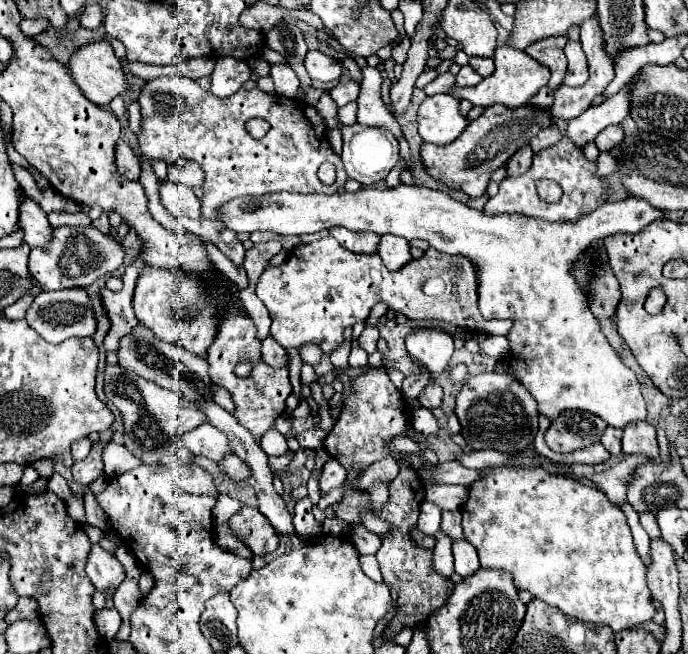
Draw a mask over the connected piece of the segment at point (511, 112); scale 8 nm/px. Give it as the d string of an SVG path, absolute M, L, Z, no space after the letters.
M501 105L485 107L485 111L475 121L471 121L465 127L463 135L459 135L453 143L445 147L423 143L419 157L425 171L433 179L445 183L451 189L463 191L469 197L481 197L487 189L491 173L501 165L505 165L507 159L517 151L517 147L525 145L529 139L533 139L533 135L537 135L537 131L549 127L551 123L553 123L551 113L547 109L545 111L535 107L509 109Z

